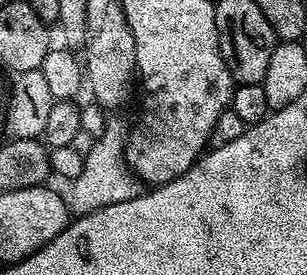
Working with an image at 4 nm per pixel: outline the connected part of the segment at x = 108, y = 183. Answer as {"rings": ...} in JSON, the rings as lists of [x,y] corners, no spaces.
{"rings":[[[113,114],[106,119],[103,134],[96,137],[91,152],[84,157],[83,170],[71,181],[70,192],[67,192],[67,203],[77,216],[86,216],[95,210],[115,206],[115,202],[131,202],[131,198],[144,196],[147,191],[145,181],[140,180],[125,161],[125,142],[127,127]]]}

